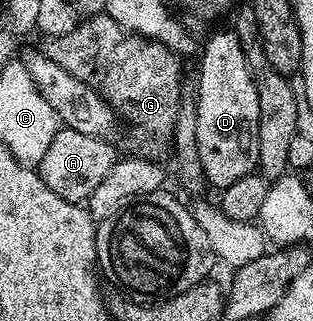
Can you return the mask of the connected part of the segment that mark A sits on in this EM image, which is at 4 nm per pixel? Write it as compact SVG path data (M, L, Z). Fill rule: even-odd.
M58 129L55 140L51 140L43 160L35 168L37 175L41 177L43 184L47 184L47 188L51 188L51 192L63 196L63 200L84 203L117 163L119 154L118 151L113 151L113 145L112 141L103 138L83 136L83 132Z

